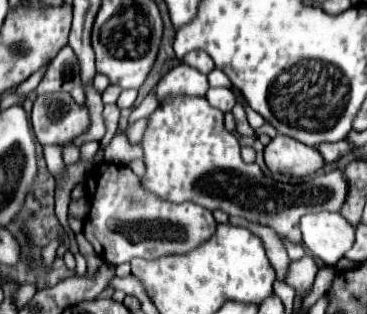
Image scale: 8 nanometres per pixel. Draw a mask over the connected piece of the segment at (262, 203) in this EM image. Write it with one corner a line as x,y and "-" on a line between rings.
178,94
164,98
160,106
148,116
148,126
142,136
142,150
144,150
144,164
146,172
140,178
142,186
148,192
154,192
162,200
178,202
194,202
202,204
208,210
222,210
228,216
244,216
250,222
262,224
272,228
280,240
288,240
292,244
300,244
300,216
306,212
320,212
320,210
340,210
346,200
346,178
340,170
312,176
302,180
300,184
282,184
268,178
256,162
246,164
240,156
240,142
236,134
224,128
224,114
214,110
204,96
188,96

